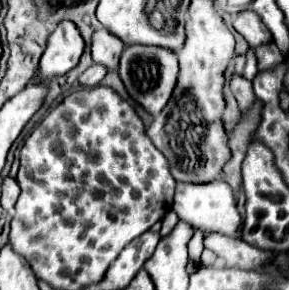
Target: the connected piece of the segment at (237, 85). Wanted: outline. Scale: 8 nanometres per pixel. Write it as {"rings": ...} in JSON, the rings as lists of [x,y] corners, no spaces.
{"rings":[[[235,75],[233,81],[231,81],[231,91],[233,91],[233,95],[239,103],[241,113],[247,113],[255,103],[255,93],[253,93],[251,83],[247,79],[243,79],[241,75]]]}

